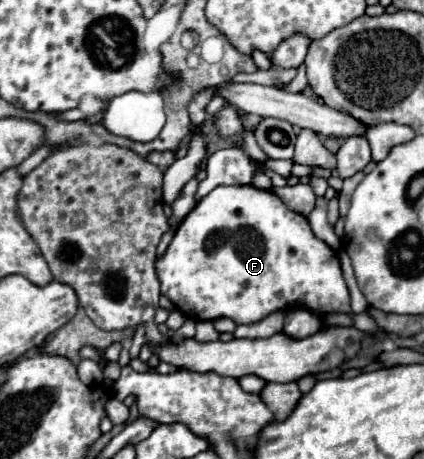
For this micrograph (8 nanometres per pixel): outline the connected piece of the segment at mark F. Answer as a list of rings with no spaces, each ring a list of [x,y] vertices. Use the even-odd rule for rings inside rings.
[[[218,186],[214,188],[206,198],[202,198],[198,202],[198,206],[182,220],[182,224],[178,226],[164,258],[156,260],[156,272],[162,284],[162,294],[166,298],[170,298],[170,302],[186,316],[192,320],[216,320],[216,318],[230,318],[236,324],[254,324],[260,322],[262,318],[266,318],[272,312],[278,310],[286,310],[286,308],[306,308],[318,316],[326,316],[326,314],[350,314],[350,296],[348,296],[348,288],[346,282],[342,278],[342,270],[340,270],[340,260],[336,256],[336,252],[322,240],[318,240],[308,224],[308,220],[298,214],[292,212],[284,206],[284,202],[270,190],[258,190],[254,186]]]

